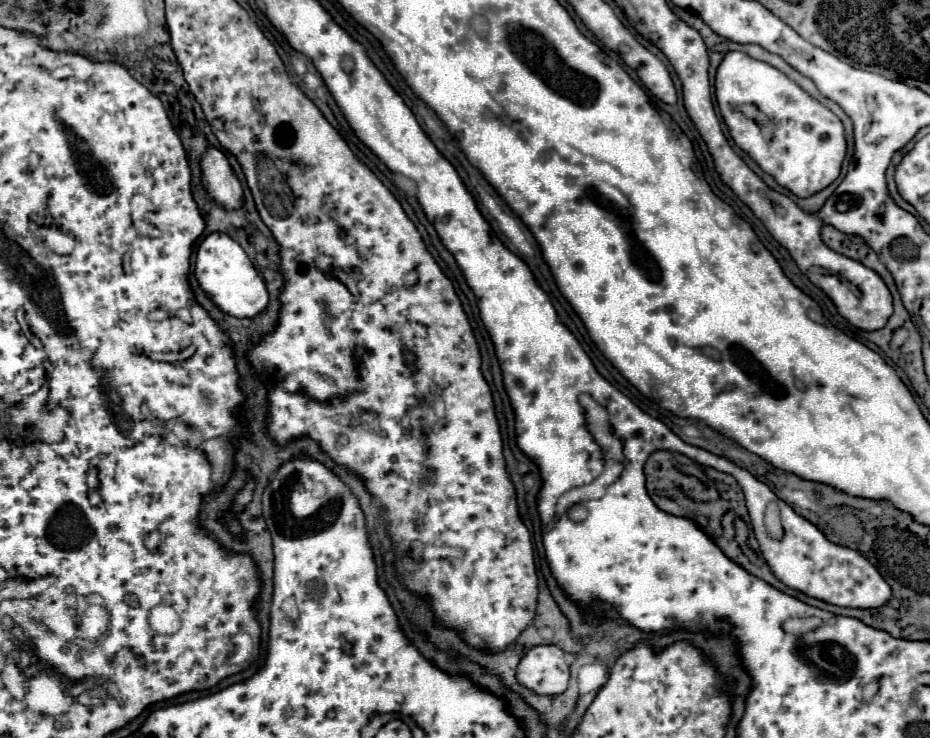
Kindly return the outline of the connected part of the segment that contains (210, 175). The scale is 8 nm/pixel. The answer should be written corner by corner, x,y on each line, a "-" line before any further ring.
210,146
202,160
200,160
200,172
202,172
202,186
208,190
210,198
226,208
226,210
238,210
244,206
244,188
238,180
236,172
232,170
226,154

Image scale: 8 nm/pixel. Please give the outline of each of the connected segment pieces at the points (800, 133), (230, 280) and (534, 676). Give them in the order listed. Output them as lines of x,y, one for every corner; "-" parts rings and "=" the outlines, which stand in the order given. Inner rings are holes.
728,52
728,54
724,56
724,60
722,60
722,64
718,66
718,72
716,72
716,101
717,101
721,116
724,119
724,122
726,122
726,126
730,128
730,134
732,134
732,140
736,142
736,146
740,146
740,148
742,148
742,150
744,150
744,152
746,152
746,154
748,154
748,156
750,156
750,158
752,158
752,160
754,160
754,162
756,162
756,164
758,164
758,166
760,166
760,168
762,168
762,170
766,172
766,174
770,174
770,176
774,176
774,180
776,180
776,182
778,182
780,186
784,186
784,188
788,188
788,190
790,190
792,194
796,194
798,198
808,198
808,196
814,196
816,192
820,192
820,190
824,190
826,186
830,186
830,184
832,184
832,182
834,182
834,180
836,180
836,178
840,176
840,170
842,170
842,164
844,164
844,158
846,158
846,150
848,150
848,142
846,142
846,134
844,134
844,126
842,126
842,122
838,120
838,116
836,116
836,114
834,114
832,110
828,110
828,108
826,108
826,106
822,106
822,104
820,104
818,100
814,100
814,98
812,98
810,94
806,94
806,92
804,92
804,90
802,90
802,88
800,88
800,86
798,86
796,82
792,82
792,80
788,80
788,76
784,76
784,74
782,74
780,70
776,70
776,68
772,68
770,64
764,64
764,62
760,62
760,60
754,60
754,58
750,58
748,54
744,54
744,52
-
738,107
742,112
738,110
-
765,114
768,114
768,116
770,116
772,120
776,120
776,122
778,122
778,128
776,128
776,124
771,119
769,119
768,116
-
775,128
776,128
776,134
774,134
774,138
772,138
770,142
766,142
766,140
764,140
764,136
762,136
762,133
765,134
768,139
770,139
773,136
=
214,232
202,240
198,254
196,254
194,274
200,282
200,288
214,300
214,304
232,316
254,318
260,312
264,312
270,302
262,276
258,276
258,270
250,262
242,246
226,234
=
536,646
518,664
518,682
536,694
560,694
568,684
568,664
558,646

